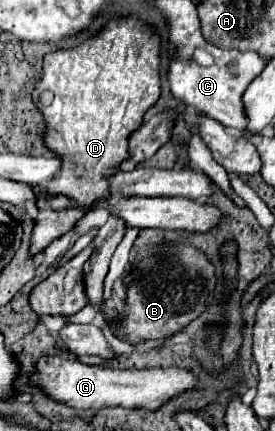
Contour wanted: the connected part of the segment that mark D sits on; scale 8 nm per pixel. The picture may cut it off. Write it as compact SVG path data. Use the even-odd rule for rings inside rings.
M133 18L113 20L101 34L81 46L45 56L43 78L35 86L33 98L45 90L53 92L53 102L43 108L49 126L45 144L61 154L65 162L63 172L53 178L45 190L71 198L73 206L63 212L53 212L45 200L39 200L39 216L31 238L33 254L71 230L93 202L105 196L105 176L127 158L129 134L141 126L143 114L159 98L159 38L149 26ZM53 214L59 218L59 226L53 226Z

